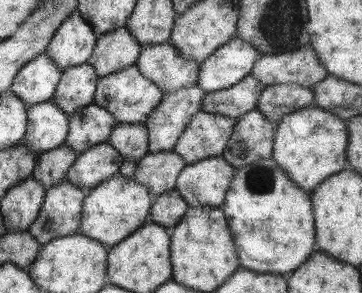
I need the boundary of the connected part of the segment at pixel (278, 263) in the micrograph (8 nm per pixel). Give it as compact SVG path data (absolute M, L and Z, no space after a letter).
M271 157L251 162L234 170L221 209L233 243L237 247L237 257L241 267L262 274L289 273L307 259L307 255L315 245L309 195L293 184Z

